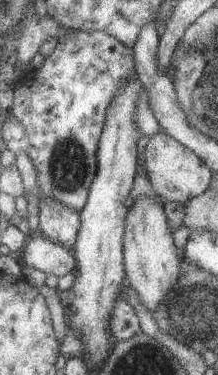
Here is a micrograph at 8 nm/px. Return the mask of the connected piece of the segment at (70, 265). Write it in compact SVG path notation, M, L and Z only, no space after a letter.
M41 233L28 239L20 256L24 265L54 274L58 278L78 271L77 255L70 248Z

